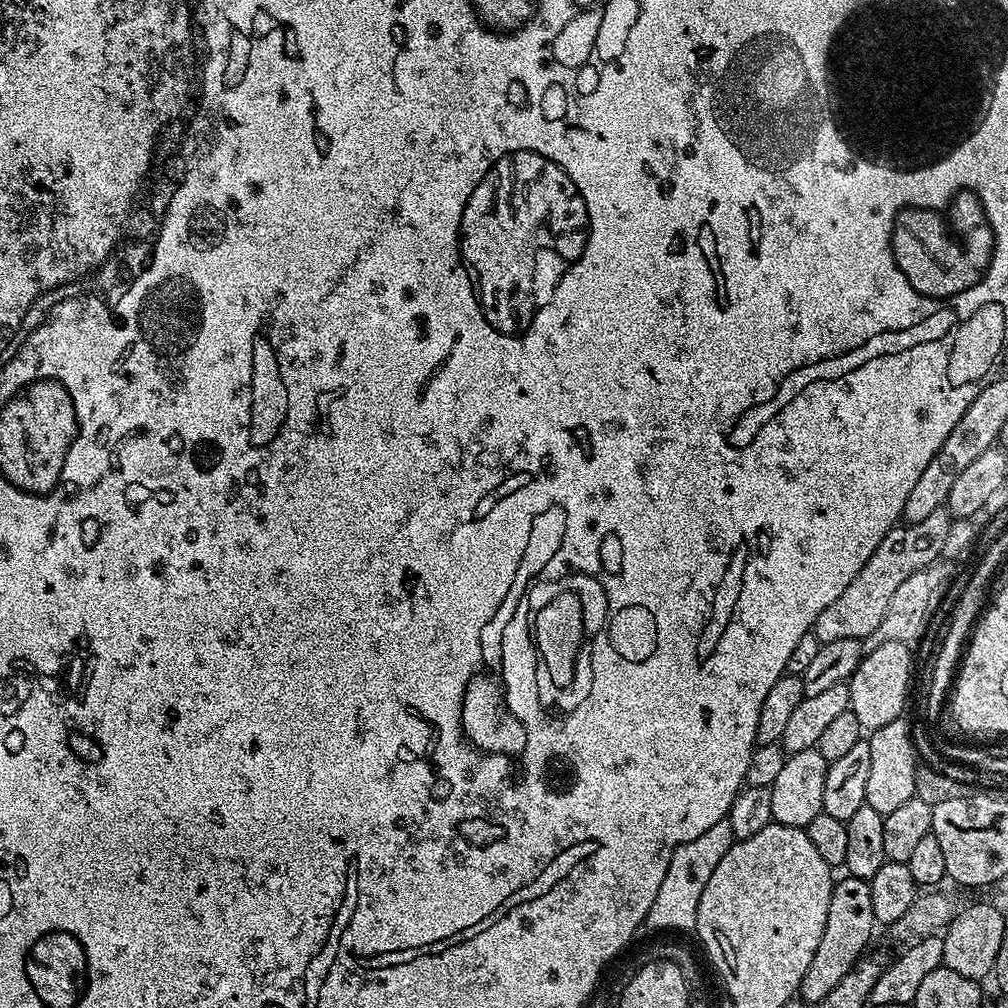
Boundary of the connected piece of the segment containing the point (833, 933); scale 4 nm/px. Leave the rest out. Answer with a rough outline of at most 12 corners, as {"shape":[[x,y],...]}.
{"shape":[[868,881],[833,883],[799,999],[815,1006],[869,951]]}

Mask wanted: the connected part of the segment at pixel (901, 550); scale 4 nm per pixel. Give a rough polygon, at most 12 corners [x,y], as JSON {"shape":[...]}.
{"shape":[[953,517],[901,523],[818,614],[821,644],[865,640],[898,586],[937,563]]}

